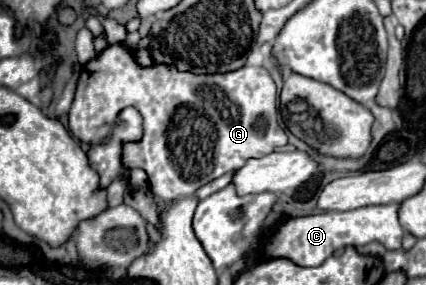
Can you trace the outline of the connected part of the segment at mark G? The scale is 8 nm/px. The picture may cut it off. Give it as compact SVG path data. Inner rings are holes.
M115 43L95 55L87 65L83 65L77 79L75 99L69 109L69 131L75 139L83 143L101 145L111 137L113 129L117 127L119 113L127 107L135 107L141 113L143 137L141 141L129 143L125 147L125 157L121 153L121 163L127 169L143 169L149 177L153 195L161 201L173 201L193 195L201 185L243 167L249 157L263 157L275 147L287 143L287 135L279 125L277 87L263 67L243 65L237 71L205 75L179 71L175 65L167 63L141 67L129 47L125 47L123 43Z

